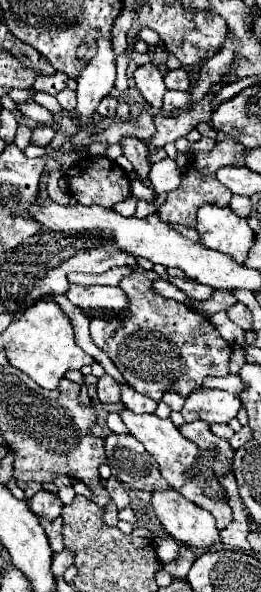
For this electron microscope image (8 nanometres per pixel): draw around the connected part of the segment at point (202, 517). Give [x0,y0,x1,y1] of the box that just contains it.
[153,488,219,550]

